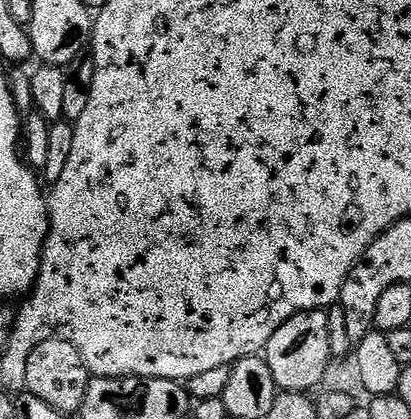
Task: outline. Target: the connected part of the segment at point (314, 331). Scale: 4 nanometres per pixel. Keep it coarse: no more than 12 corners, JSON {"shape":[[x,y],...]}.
{"shape":[[326,310],[281,324],[265,357],[280,391],[307,394],[333,365]]}

